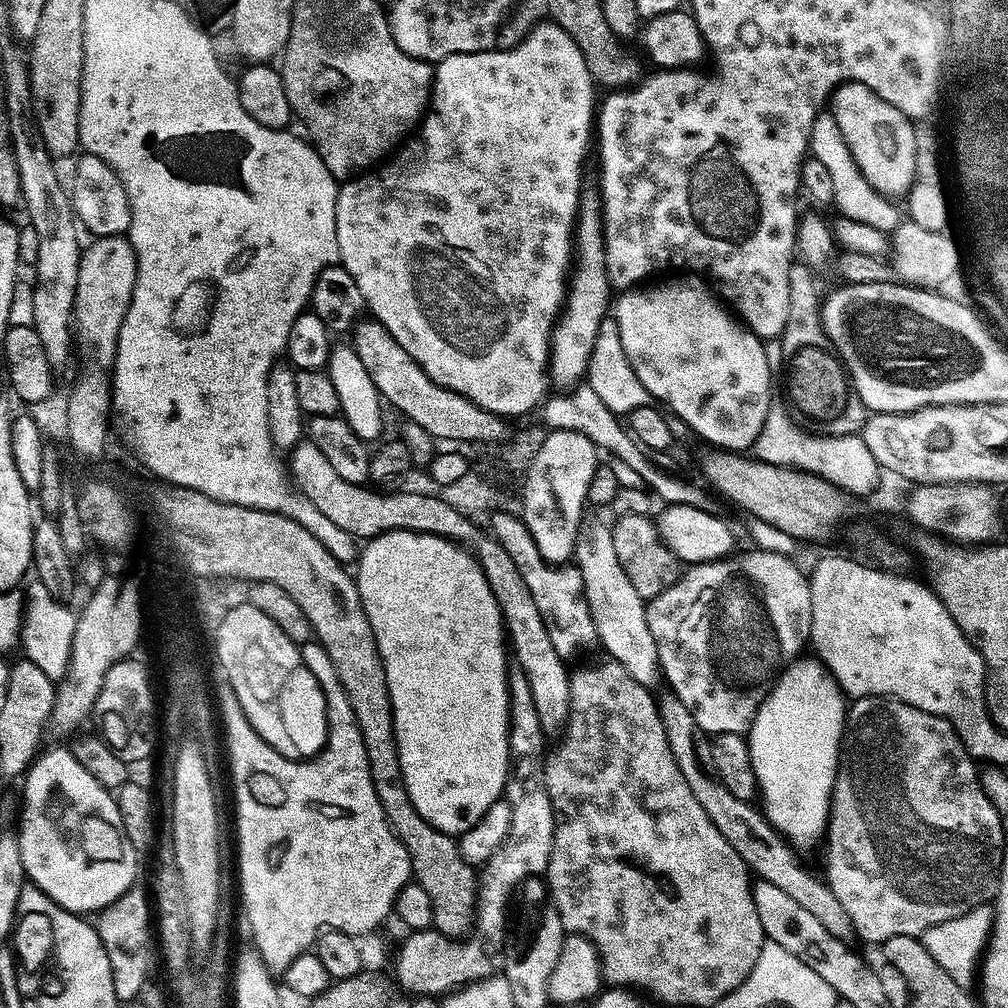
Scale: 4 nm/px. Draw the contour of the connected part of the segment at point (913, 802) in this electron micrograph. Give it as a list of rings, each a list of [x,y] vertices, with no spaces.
[[[869,696],[867,700],[856,700],[847,713],[846,743],[842,749],[840,772],[832,796],[831,820],[828,823],[828,876],[826,883],[832,892],[846,906],[850,922],[854,922],[857,937],[868,944],[886,945],[894,938],[912,936],[923,938],[934,926],[942,922],[954,922],[962,914],[970,914],[983,904],[992,904],[1000,895],[1000,871],[1006,862],[1004,856],[1005,817],[990,802],[990,798],[980,785],[981,769],[978,767],[969,747],[957,732],[955,724],[942,716],[918,710],[900,700]]]

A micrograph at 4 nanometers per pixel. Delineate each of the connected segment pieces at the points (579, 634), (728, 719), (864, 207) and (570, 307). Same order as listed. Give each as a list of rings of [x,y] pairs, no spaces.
[[[499,512],[495,513],[497,516],[492,520],[491,535],[500,541],[506,554],[514,558],[514,566],[518,566],[534,602],[538,602],[538,610],[542,610],[542,618],[554,642],[554,650],[558,650],[563,660],[572,662],[575,656],[590,651],[598,644],[594,618],[584,593],[583,576],[576,566],[549,564],[542,550],[538,550],[538,542],[534,542],[527,523],[519,515],[516,517],[508,512]]]
[[[731,558],[727,560],[715,560],[709,564],[691,565],[681,575],[680,580],[676,584],[670,586],[668,590],[647,605],[650,632],[653,634],[654,642],[658,646],[658,658],[660,659],[663,679],[666,681],[666,684],[668,682],[669,686],[672,687],[669,689],[671,689],[674,695],[689,708],[690,714],[694,716],[694,720],[697,726],[700,727],[701,732],[712,738],[721,736],[722,734],[738,734],[739,736],[744,736],[751,732],[752,724],[755,722],[760,708],[771,695],[773,688],[777,685],[777,681],[784,674],[782,670],[784,658],[780,656],[780,654],[784,654],[784,650],[782,650],[780,642],[774,636],[774,628],[772,626],[776,624],[776,620],[772,616],[772,610],[770,610],[770,606],[764,606],[762,598],[754,598],[754,595],[750,596],[750,586],[736,588],[734,570],[736,570],[736,564]]]
[[[821,114],[818,122],[814,122],[811,155],[818,162],[822,162],[830,170],[835,185],[835,207],[840,207],[839,215],[846,220],[862,222],[862,226],[872,226],[874,230],[892,234],[900,227],[902,217],[889,197],[882,195],[858,170],[858,162],[854,162],[854,154],[850,154],[850,146],[846,146],[846,138],[842,138],[842,130],[838,130],[838,122],[831,114]]]
[[[585,195],[580,205],[580,218],[576,222],[574,237],[574,252],[578,257],[575,270],[570,276],[570,287],[564,311],[552,334],[552,355],[550,357],[550,380],[560,390],[572,390],[587,377],[588,367],[594,354],[594,346],[598,342],[600,333],[605,327],[604,319],[609,319],[610,309],[614,304],[614,289],[608,281],[608,267],[606,266],[606,242],[604,241],[604,206],[599,195]]]

